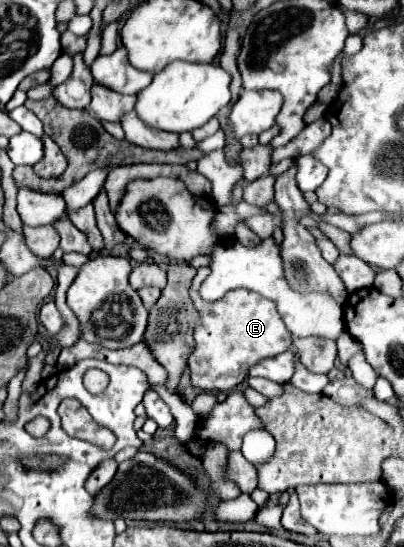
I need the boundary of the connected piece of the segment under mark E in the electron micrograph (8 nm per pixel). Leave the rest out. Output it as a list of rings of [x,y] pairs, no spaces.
[[[209,266],[199,268],[190,287],[190,299],[200,313],[200,325],[194,329],[194,351],[188,357],[188,367],[194,387],[216,393],[238,387],[240,383],[244,383],[252,365],[290,349],[292,335],[288,333],[288,327],[284,325],[276,303],[260,297],[260,293],[234,289],[216,303],[204,303],[200,299],[199,290],[210,273]]]

